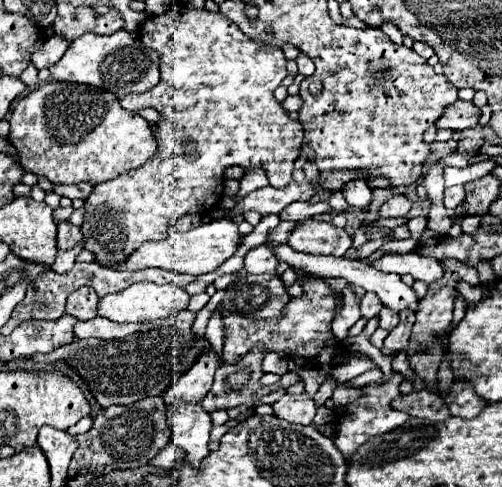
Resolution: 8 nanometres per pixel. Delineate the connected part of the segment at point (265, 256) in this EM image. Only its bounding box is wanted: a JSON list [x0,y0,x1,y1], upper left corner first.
[245,245,279,275]

